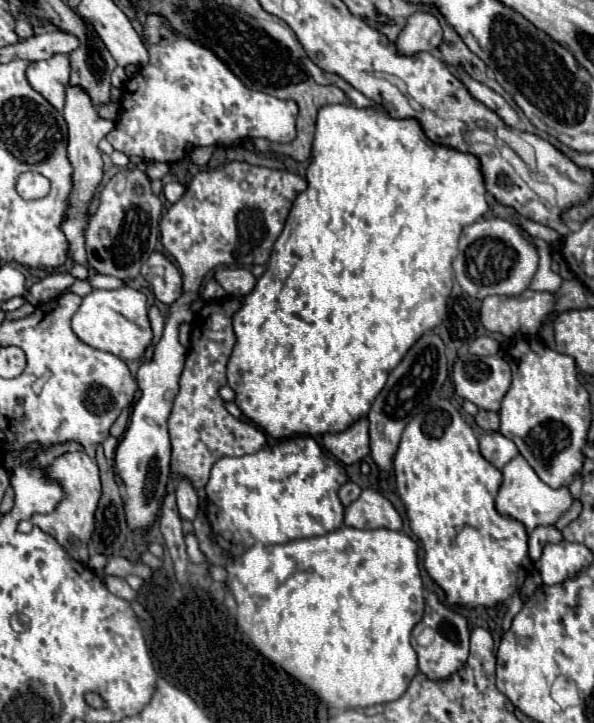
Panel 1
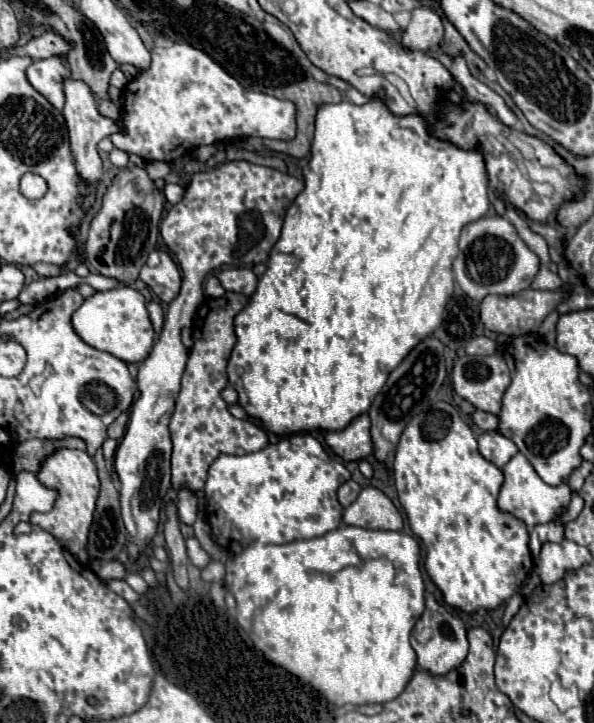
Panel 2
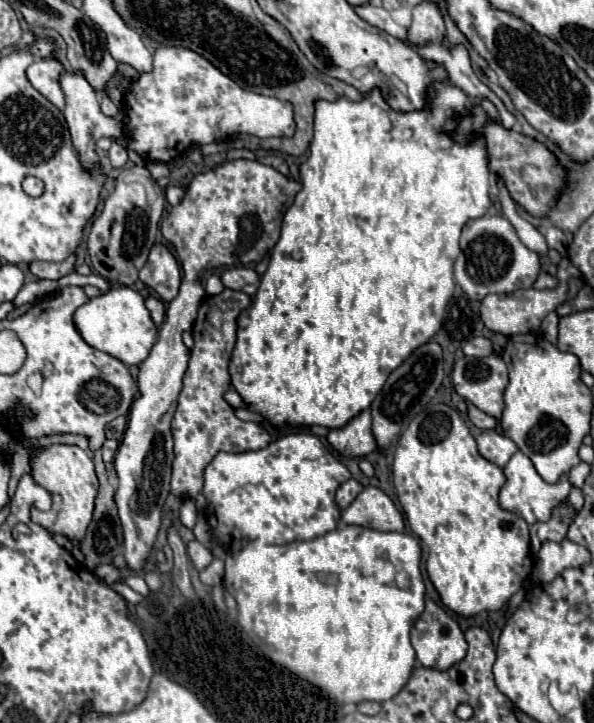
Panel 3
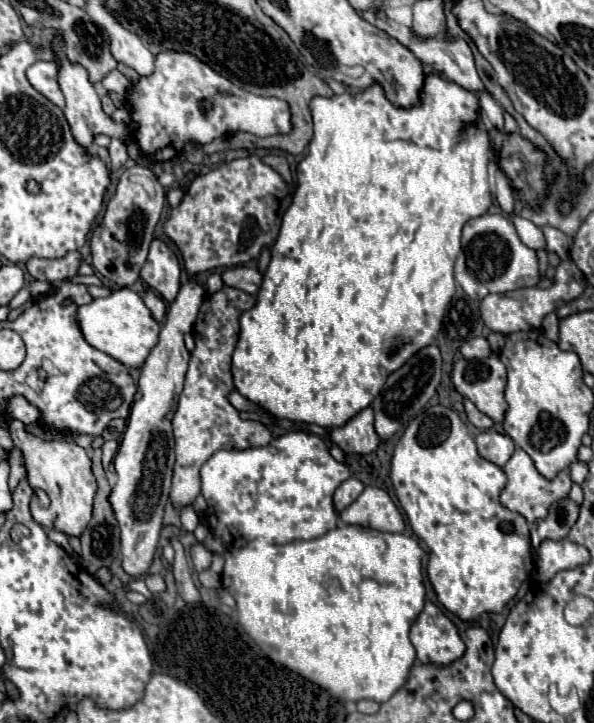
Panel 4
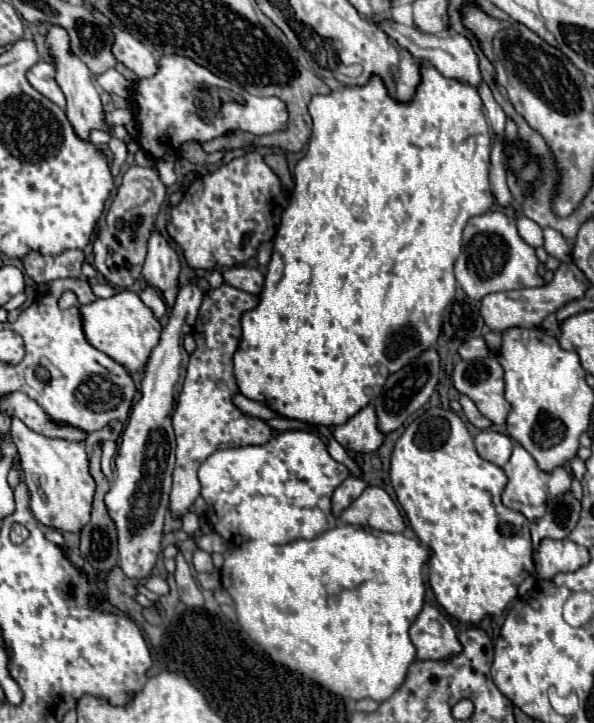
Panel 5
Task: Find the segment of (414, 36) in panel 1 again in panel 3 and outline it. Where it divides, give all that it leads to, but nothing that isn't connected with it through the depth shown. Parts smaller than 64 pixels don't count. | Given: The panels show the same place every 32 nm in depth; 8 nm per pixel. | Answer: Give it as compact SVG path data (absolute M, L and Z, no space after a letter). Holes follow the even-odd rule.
M420 2L412 10L412 26L408 28L408 42L410 44L426 44L438 38L444 38L444 18L436 2Z

